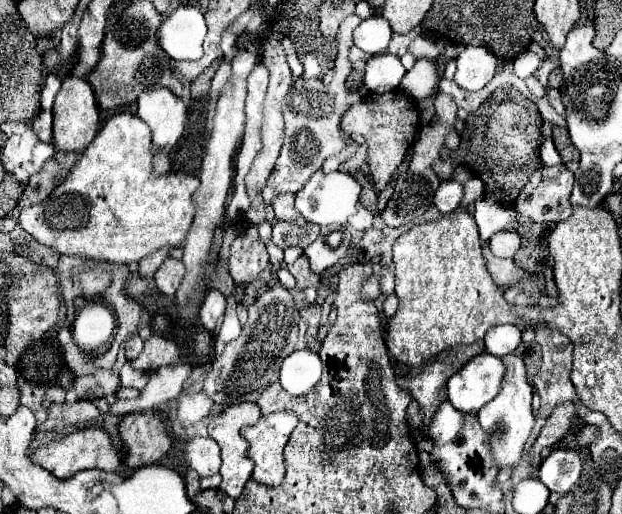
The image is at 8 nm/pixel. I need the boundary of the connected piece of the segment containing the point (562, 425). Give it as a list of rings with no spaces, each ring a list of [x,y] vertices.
[[[562,403],[558,407],[554,407],[552,415],[546,419],[546,425],[542,427],[538,439],[534,441],[532,445],[532,451],[530,451],[530,457],[532,457],[532,467],[530,471],[536,471],[542,457],[540,457],[540,451],[544,447],[552,447],[554,443],[558,443],[564,433],[570,429],[572,425],[572,417],[574,417],[574,405],[572,403]]]

